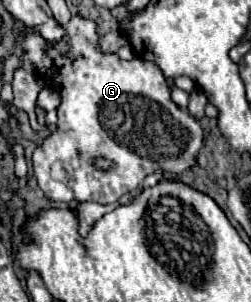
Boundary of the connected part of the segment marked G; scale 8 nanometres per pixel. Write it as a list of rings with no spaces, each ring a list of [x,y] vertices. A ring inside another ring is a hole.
[[[79,16],[71,18],[65,26],[67,38],[61,44],[49,44],[37,36],[37,32],[27,34],[21,44],[25,54],[21,58],[21,66],[31,70],[37,64],[51,64],[47,70],[47,78],[53,82],[55,90],[59,84],[61,106],[57,110],[57,130],[39,146],[33,154],[33,172],[37,182],[41,180],[41,190],[47,198],[57,202],[97,202],[97,204],[117,204],[117,200],[133,192],[145,176],[161,170],[163,176],[181,176],[187,170],[197,166],[199,150],[203,148],[203,128],[189,112],[183,112],[169,96],[169,84],[161,72],[161,68],[153,62],[133,58],[121,60],[117,54],[101,54],[97,48],[97,32],[91,20],[83,20]],[[93,156],[107,156],[115,162],[113,172],[101,172],[91,166]]]

